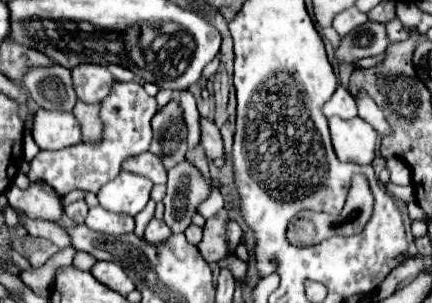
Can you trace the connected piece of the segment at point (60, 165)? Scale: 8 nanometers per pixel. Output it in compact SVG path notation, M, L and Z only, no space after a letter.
M115 83L111 95L101 103L101 119L105 125L105 137L99 143L79 143L61 151L39 151L31 161L29 179L45 181L57 195L67 195L73 189L97 193L107 181L115 179L125 159L145 153L151 145L151 117L157 113L155 97L149 97L141 83Z

